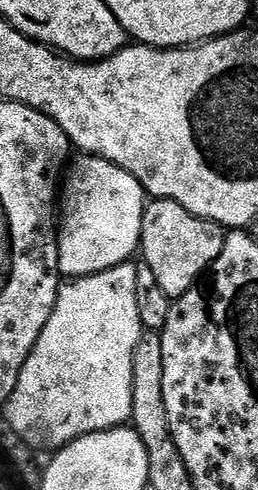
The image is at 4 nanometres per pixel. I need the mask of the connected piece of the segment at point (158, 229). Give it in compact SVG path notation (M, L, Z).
M152 199L145 206L142 217L142 261L150 265L158 285L162 285L162 289L166 289L168 296L175 301L204 278L218 253L222 253L225 234L225 228L219 223L198 217L174 201Z

